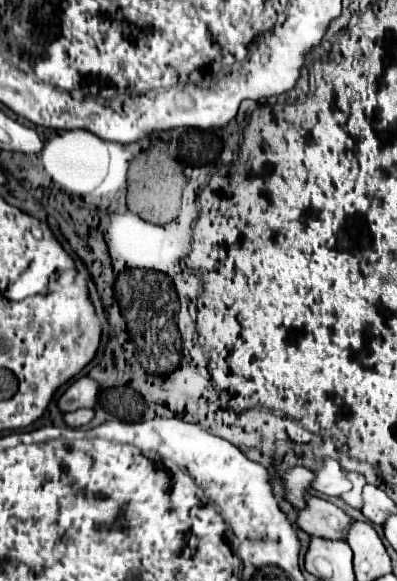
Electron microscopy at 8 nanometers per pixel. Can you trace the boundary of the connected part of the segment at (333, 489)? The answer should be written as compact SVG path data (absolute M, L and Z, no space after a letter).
M326 460L314 476L316 476L314 490L324 492L326 496L332 496L332 498L338 498L352 488L352 482L346 478L344 470L336 460Z

